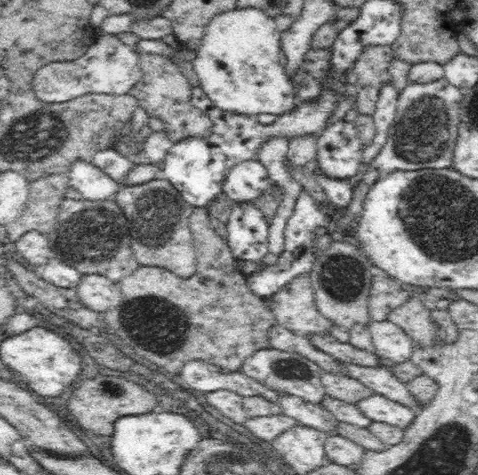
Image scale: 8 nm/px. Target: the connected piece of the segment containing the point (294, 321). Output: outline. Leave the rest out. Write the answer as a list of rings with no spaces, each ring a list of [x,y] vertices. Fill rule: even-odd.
[[[302,274],[273,294],[269,300],[277,324],[304,336],[329,334],[331,321],[318,312],[314,290],[312,278]]]

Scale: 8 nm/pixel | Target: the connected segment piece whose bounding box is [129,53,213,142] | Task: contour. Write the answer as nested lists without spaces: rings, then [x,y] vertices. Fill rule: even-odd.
[[[140,53],[141,78],[129,93],[137,100],[140,108],[144,108],[150,117],[156,117],[164,122],[169,137],[178,142],[184,137],[206,138],[211,135],[213,123],[208,116],[198,111],[191,104],[191,85],[172,59],[160,54]]]

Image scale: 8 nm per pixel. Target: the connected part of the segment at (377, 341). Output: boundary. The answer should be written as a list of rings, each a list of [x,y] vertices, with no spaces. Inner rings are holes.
[[[388,320],[371,321],[368,325],[373,342],[371,350],[376,355],[395,363],[410,360],[416,348],[404,329]]]

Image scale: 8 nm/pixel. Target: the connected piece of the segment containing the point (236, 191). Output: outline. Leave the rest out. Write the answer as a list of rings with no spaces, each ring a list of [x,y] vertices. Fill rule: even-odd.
[[[252,158],[230,170],[223,184],[223,192],[240,204],[259,197],[271,184],[268,169]]]

